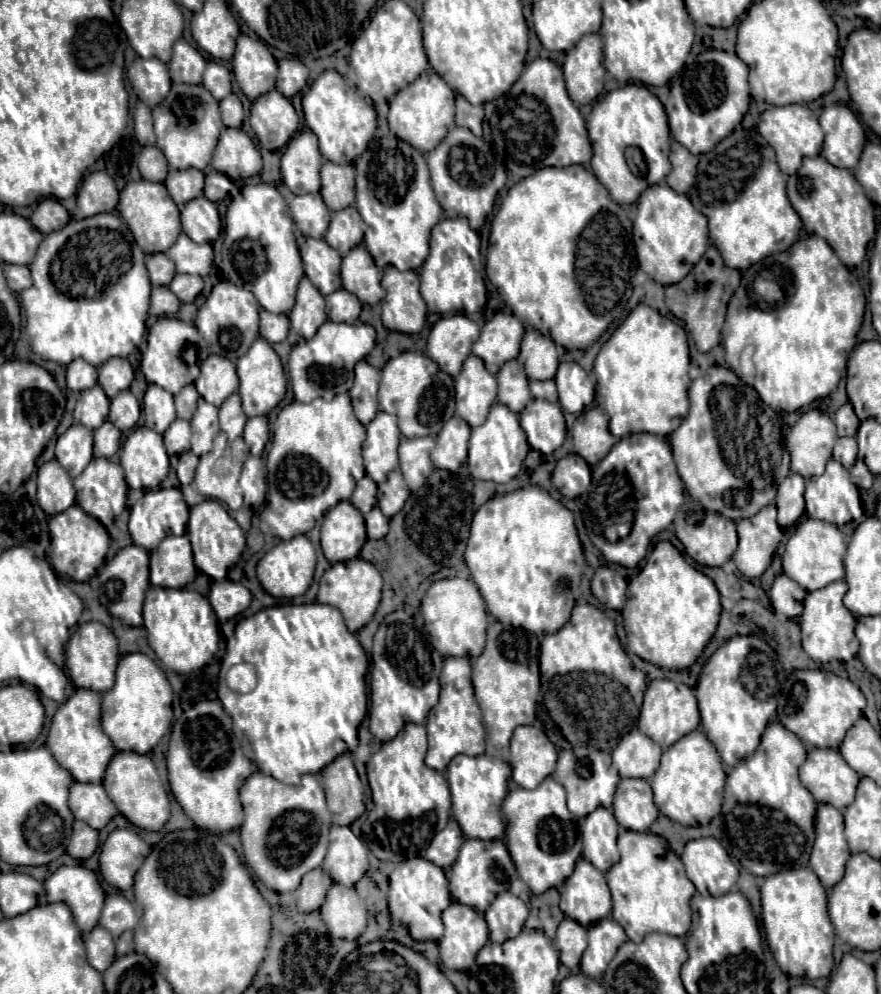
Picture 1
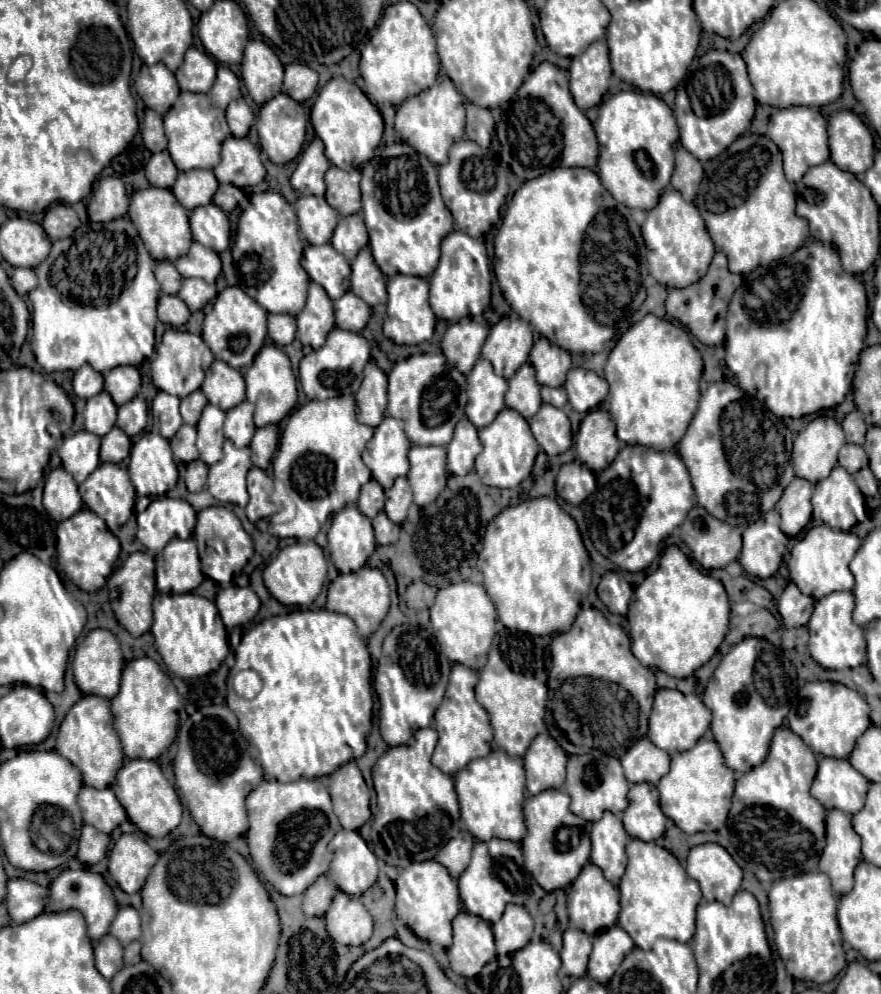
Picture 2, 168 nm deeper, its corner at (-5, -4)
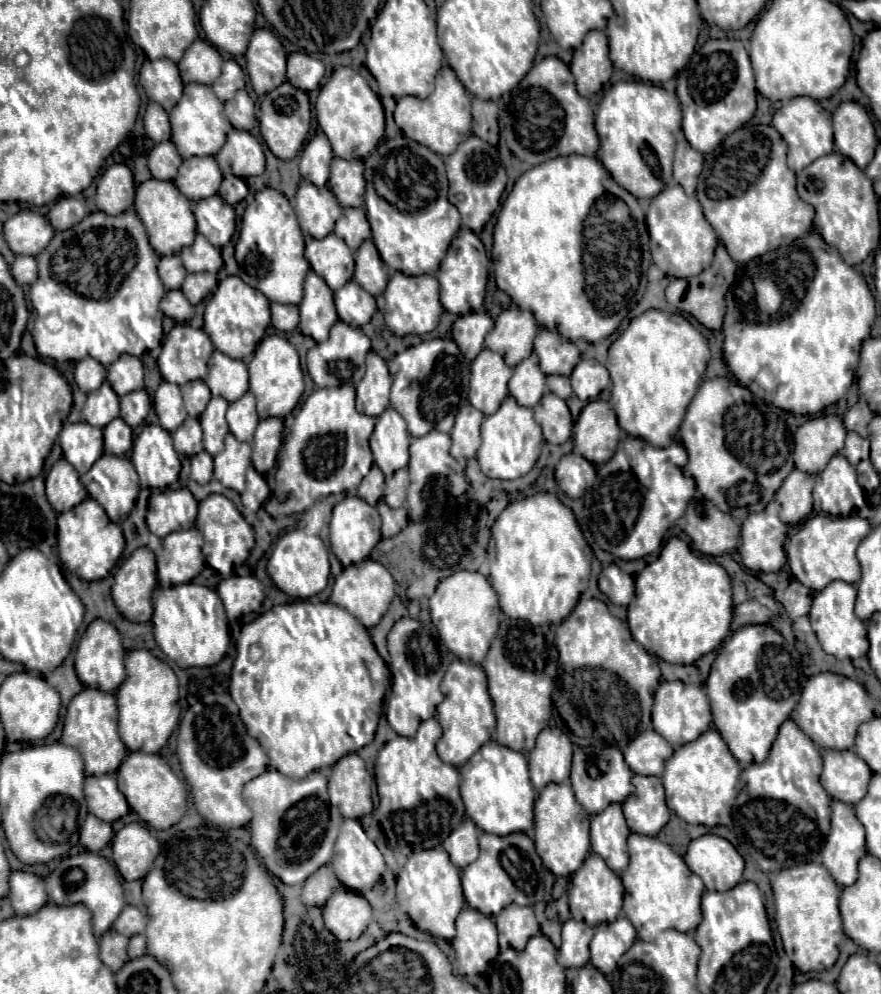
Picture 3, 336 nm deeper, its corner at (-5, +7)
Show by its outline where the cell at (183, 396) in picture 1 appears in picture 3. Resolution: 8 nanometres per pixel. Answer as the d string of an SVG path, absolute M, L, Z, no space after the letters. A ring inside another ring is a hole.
M191 381L191 383L183 385L181 393L183 393L187 413L191 417L199 417L203 413L203 409L207 407L207 403L211 401L211 391L207 389L207 385L203 381Z

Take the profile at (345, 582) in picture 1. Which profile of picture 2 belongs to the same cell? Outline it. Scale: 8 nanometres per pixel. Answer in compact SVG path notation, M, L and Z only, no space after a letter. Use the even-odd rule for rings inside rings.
M363 566L357 572L339 574L327 588L327 606L325 608L331 612L347 614L355 622L357 634L363 638L369 638L379 628L385 614L389 612L389 584L387 584L385 576L381 574L381 570L375 570L369 566Z

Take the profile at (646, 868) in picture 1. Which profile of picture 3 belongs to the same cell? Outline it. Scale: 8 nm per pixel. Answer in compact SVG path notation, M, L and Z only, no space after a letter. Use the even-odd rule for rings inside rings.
M631 833L629 857L629 867L621 873L625 887L623 913L635 925L637 939L651 943L665 929L677 929L681 933L695 931L703 919L699 901L705 887L701 877L691 873L683 857L679 857L669 845L655 837Z

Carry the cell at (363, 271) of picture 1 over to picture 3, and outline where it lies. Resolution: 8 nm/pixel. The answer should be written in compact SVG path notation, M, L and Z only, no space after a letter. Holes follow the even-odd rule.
M367 239L355 253L355 275L353 279L367 289L373 297L381 295L387 287L387 269L373 241Z

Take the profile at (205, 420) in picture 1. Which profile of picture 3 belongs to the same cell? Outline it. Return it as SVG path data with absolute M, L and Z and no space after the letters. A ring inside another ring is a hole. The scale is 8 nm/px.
M213 397L207 409L199 417L203 425L203 445L205 445L205 451L211 455L217 455L219 451L223 451L223 441L225 441L225 435L229 433L229 425L225 421L227 407L229 403L223 397Z

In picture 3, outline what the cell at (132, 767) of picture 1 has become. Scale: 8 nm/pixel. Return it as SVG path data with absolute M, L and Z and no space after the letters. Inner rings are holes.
M129 753L117 771L119 791L127 797L131 809L153 829L169 829L181 821L187 811L185 783L159 757L149 753Z

